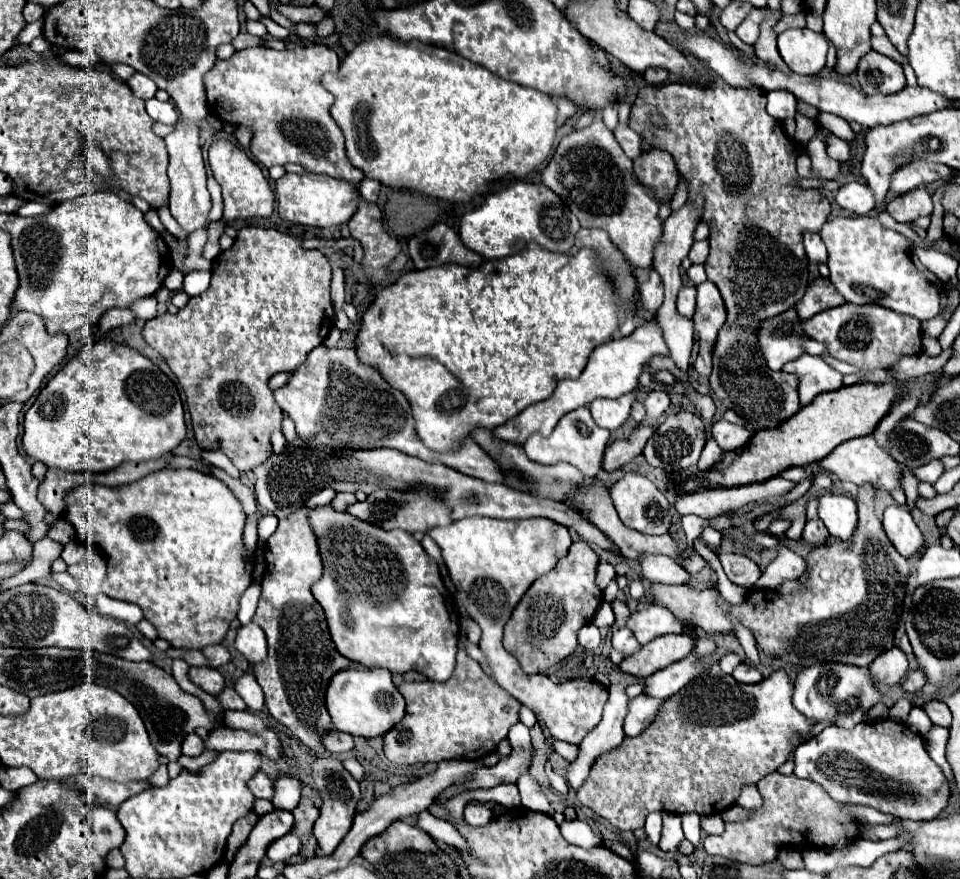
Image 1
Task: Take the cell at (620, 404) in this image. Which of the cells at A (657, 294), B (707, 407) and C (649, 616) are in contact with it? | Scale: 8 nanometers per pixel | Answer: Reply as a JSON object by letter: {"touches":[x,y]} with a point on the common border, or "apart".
{"A":"apart","B":"apart","C":"apart"}

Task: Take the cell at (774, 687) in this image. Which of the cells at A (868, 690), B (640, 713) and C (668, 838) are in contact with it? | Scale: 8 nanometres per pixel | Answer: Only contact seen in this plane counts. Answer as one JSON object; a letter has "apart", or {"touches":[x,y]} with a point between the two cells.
{"A":{"touches":[796,708]},"B":{"touches":[650,724]},"C":{"touches":[672,812]}}

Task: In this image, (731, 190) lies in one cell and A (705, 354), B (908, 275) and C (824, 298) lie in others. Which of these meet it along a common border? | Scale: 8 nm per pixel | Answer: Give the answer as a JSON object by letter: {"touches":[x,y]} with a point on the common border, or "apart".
{"A":{"touches":[719,292]},"B":{"touches":[825,222]},"C":{"touches":[802,296]}}

